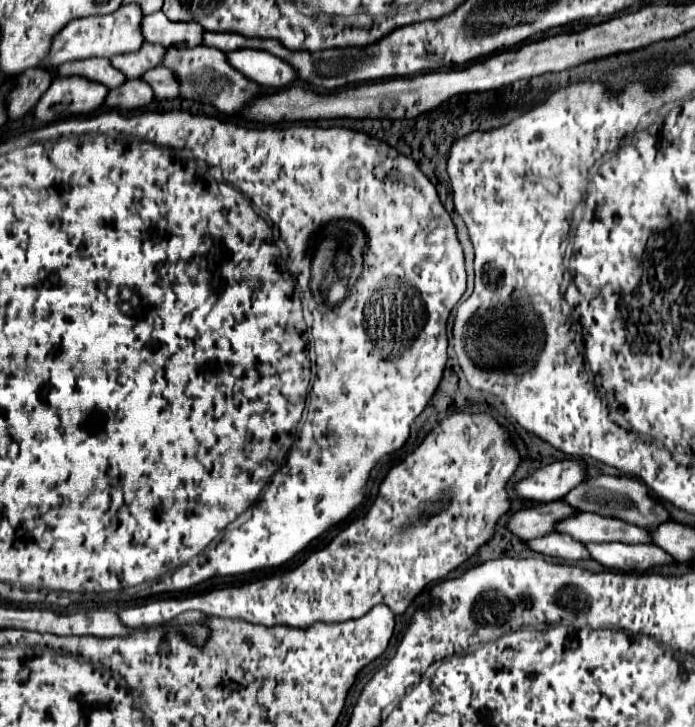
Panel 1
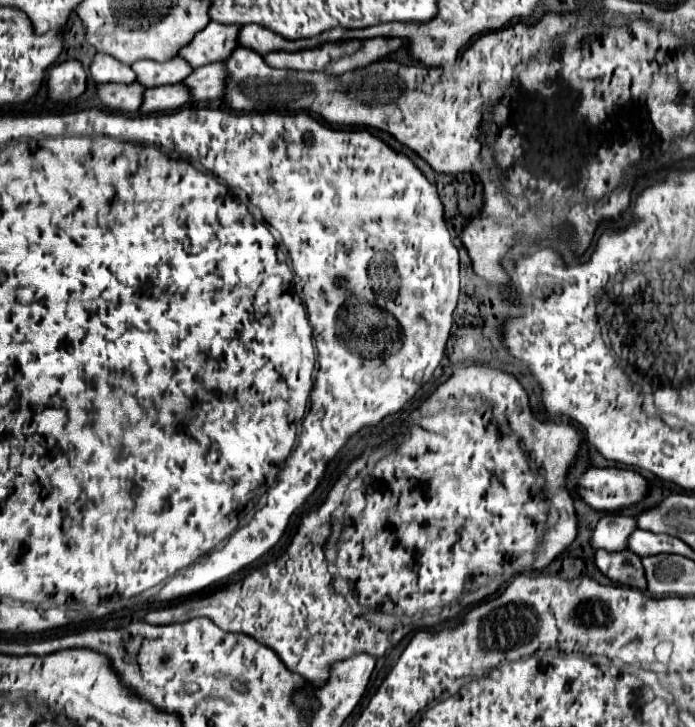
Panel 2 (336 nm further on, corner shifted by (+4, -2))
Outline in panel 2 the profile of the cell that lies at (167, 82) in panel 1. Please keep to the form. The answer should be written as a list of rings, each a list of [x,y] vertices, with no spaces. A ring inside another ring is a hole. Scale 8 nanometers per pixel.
[[[209,63],[205,67],[195,69],[185,81],[183,81],[193,99],[217,99],[225,95],[225,65],[223,63]]]

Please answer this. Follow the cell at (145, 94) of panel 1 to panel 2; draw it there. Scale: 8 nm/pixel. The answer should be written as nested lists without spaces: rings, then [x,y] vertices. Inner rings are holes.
[[[183,83],[151,87],[145,91],[145,101],[141,105],[141,113],[159,113],[159,111],[175,111],[189,103],[189,89]]]

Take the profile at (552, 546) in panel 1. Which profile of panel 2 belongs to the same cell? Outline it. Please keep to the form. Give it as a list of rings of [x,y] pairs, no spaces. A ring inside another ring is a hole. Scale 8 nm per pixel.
[[[597,549],[595,551],[595,563],[601,569],[601,573],[607,575],[611,581],[647,591],[641,557],[635,555],[633,551],[609,553],[605,549]]]

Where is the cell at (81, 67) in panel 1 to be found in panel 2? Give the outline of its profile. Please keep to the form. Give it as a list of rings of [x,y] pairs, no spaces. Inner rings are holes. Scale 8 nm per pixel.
[[[105,53],[95,55],[95,61],[91,65],[91,73],[99,85],[113,83],[113,81],[133,83],[137,79],[137,75],[133,73],[133,69],[129,65],[121,65],[121,61],[117,61],[115,57],[109,57]]]

